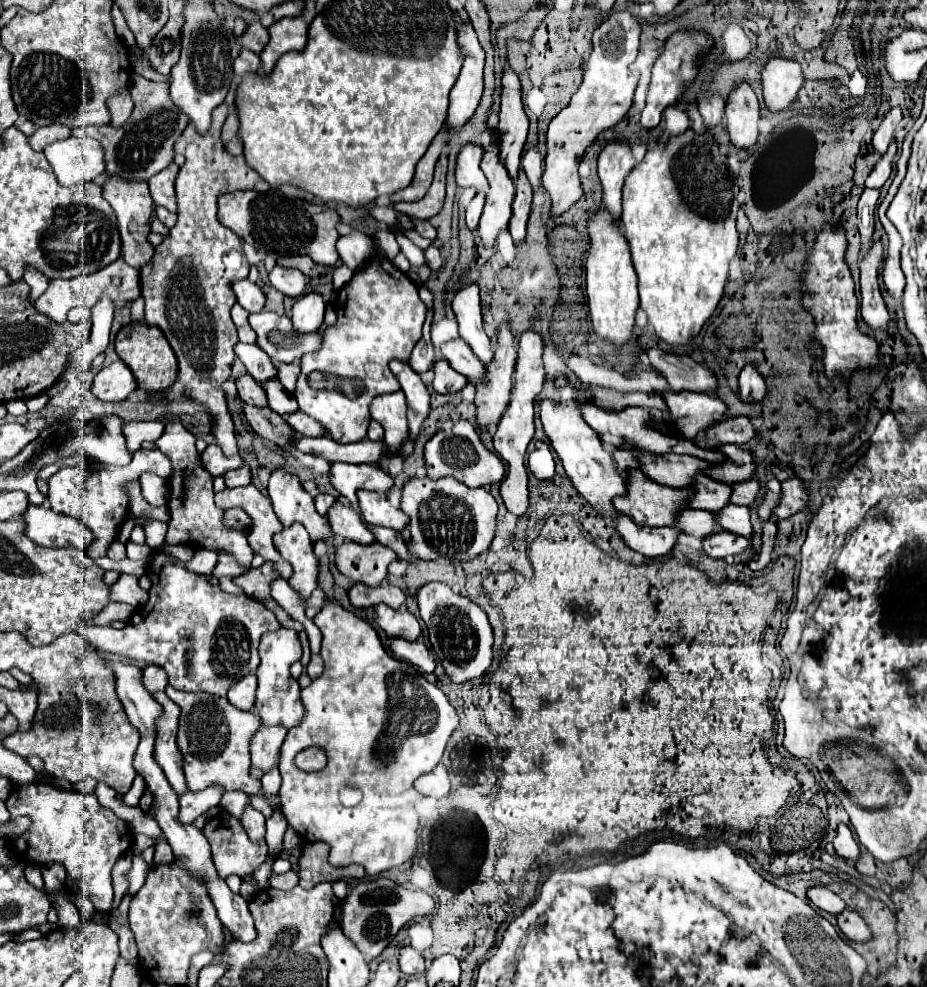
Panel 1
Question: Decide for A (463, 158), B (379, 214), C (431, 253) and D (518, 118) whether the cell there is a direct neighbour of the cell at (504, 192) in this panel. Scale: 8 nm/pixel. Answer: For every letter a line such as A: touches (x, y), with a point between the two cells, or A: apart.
A: touches (483, 171)
B: apart
C: apart
D: touches (500, 158)

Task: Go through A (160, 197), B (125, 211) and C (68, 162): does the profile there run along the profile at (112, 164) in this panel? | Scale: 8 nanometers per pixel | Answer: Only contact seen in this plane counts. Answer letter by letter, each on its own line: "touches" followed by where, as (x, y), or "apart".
A: touches (160, 170)
B: touches (127, 178)
C: touches (100, 145)

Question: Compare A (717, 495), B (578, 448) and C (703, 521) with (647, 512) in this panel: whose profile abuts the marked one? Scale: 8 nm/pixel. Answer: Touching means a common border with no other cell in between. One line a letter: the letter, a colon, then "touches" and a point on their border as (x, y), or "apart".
A: touches (691, 495)
B: touches (620, 494)
C: touches (675, 515)

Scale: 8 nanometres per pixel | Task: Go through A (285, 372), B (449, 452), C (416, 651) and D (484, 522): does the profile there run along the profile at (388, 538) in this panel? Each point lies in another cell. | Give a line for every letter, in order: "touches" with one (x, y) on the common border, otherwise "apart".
A: apart
B: apart
C: apart
D: touches (409, 548)

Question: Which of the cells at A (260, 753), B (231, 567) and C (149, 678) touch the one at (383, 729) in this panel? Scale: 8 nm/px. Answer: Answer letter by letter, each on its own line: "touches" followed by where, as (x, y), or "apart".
A: touches (281, 745)
B: apart
C: apart

